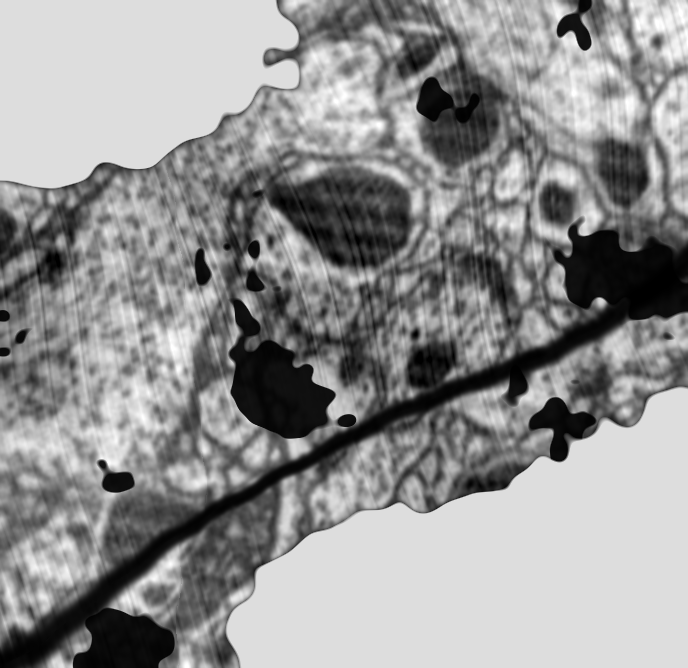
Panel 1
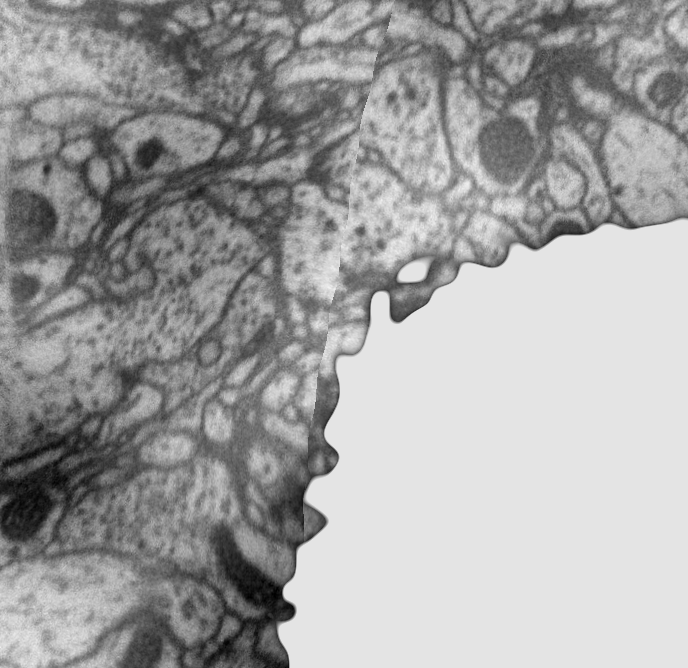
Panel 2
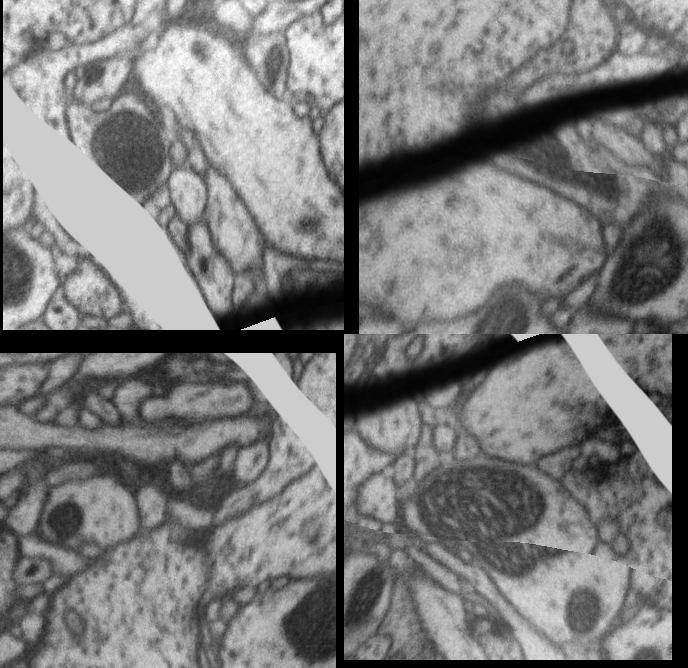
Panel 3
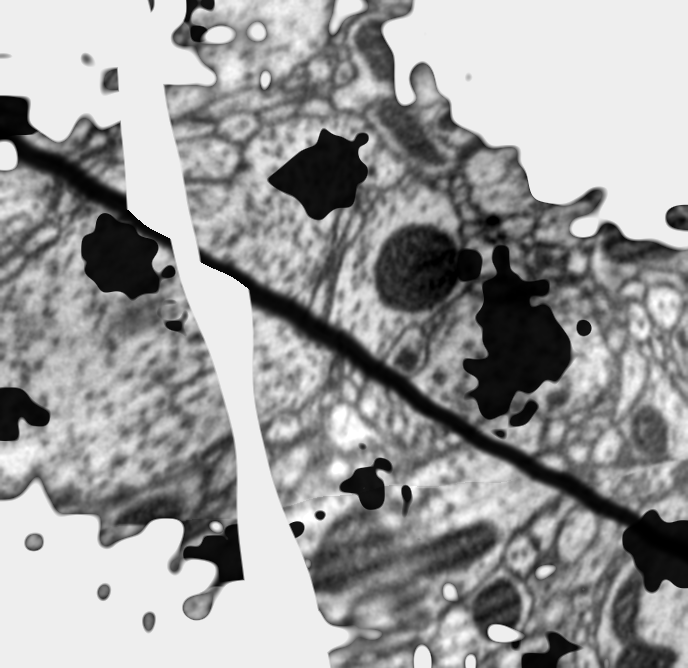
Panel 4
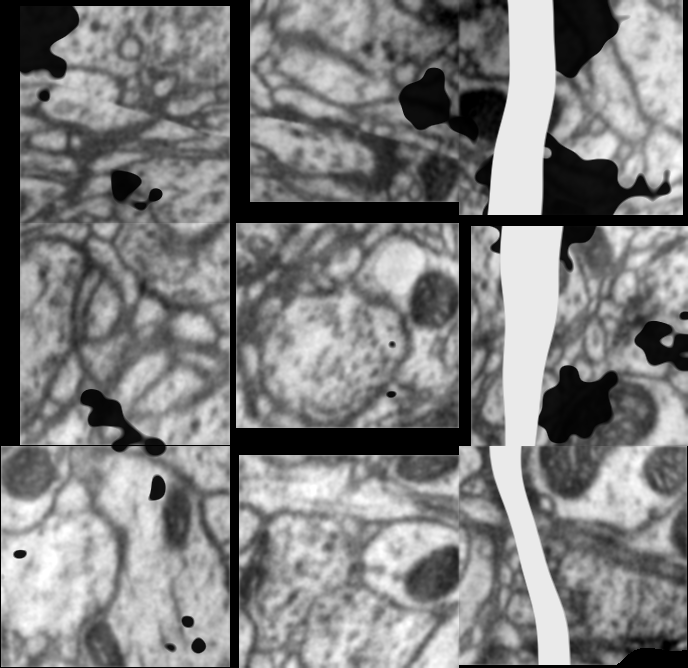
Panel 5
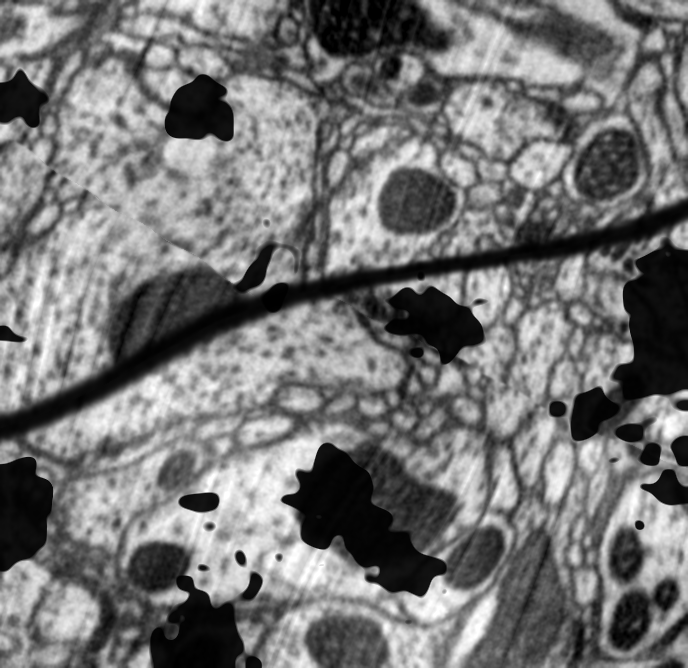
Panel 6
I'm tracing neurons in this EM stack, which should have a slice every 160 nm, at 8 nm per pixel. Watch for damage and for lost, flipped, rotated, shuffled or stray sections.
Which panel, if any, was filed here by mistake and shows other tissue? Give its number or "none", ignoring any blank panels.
none

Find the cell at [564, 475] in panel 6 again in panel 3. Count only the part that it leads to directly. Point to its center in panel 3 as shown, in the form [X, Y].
[380, 497]

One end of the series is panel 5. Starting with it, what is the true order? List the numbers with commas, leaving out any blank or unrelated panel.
5, 2, 3, 1, 4, 6

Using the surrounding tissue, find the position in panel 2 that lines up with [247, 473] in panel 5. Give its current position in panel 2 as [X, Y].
[223, 561]

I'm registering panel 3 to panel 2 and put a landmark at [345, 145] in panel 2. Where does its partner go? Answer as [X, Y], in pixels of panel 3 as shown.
[255, 529]

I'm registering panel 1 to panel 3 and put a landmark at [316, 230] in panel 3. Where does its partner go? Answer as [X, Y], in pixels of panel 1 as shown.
[633, 194]

